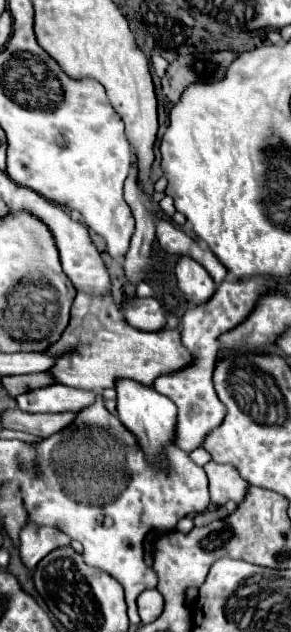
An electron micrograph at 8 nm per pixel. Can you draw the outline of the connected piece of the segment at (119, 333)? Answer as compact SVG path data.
M78 291L74 299L68 329L48 351L62 351L66 347L78 347L78 351L70 351L70 355L58 359L56 367L50 371L58 375L58 383L90 391L114 389L118 379L132 379L152 387L160 375L182 371L194 359L182 345L180 329L164 329L158 333L138 331L128 325L112 295L88 295L84 291Z

